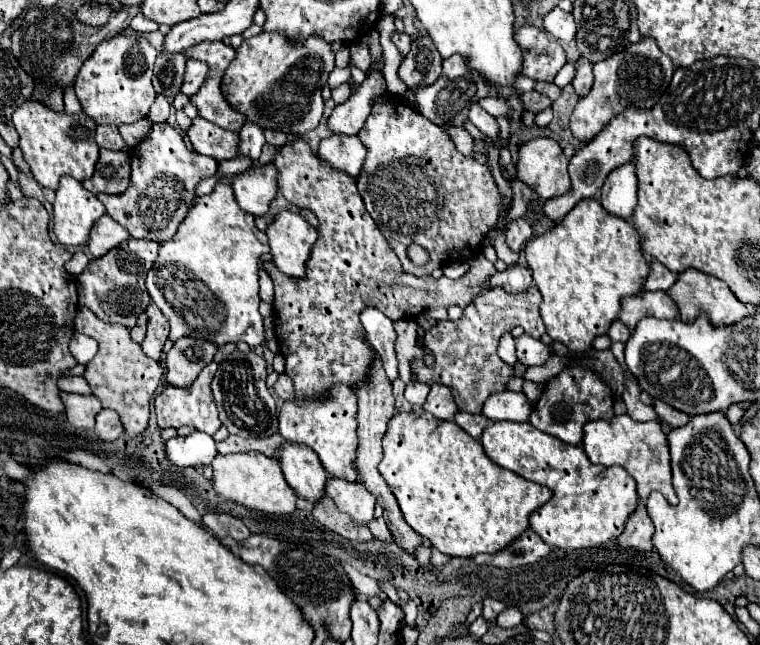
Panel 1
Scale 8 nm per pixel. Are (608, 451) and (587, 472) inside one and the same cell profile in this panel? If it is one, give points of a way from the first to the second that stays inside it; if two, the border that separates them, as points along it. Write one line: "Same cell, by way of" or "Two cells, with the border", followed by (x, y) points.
Two cells, with the border (582, 445), (592, 464), (607, 467), (618, 465), (625, 468), (626, 472), (632, 476), (637, 484), (639, 499)

